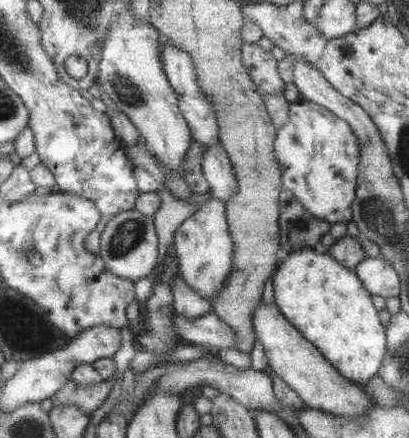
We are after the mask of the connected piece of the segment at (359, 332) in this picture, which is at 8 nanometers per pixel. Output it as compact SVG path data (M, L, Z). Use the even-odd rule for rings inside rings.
M306 246L298 248L293 253L283 254L273 278L275 303L281 312L347 379L366 386L377 376L381 365L389 358L387 327L381 320L380 311L373 305L372 294L355 270L339 263L338 259L325 249Z

